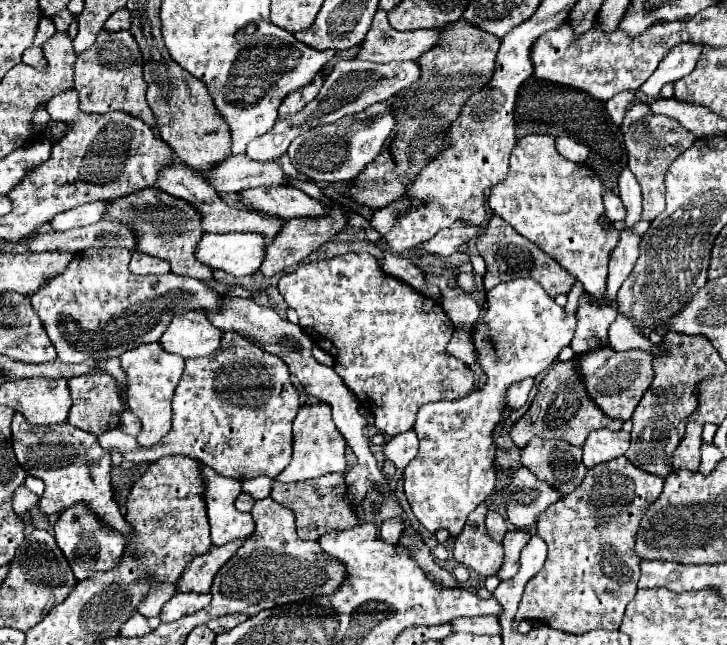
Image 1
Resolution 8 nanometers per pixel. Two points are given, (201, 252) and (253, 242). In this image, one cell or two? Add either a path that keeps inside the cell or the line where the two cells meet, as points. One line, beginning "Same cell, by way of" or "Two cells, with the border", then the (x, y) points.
Same cell, by way of (227, 250)

